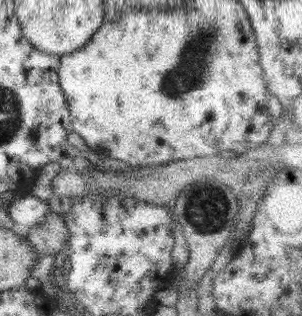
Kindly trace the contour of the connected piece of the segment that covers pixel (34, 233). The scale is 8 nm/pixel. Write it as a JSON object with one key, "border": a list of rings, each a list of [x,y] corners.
{"border":[[[47,211],[45,222],[37,228],[31,228],[27,239],[40,253],[55,257],[58,253],[68,253],[69,232],[59,215]]]}

